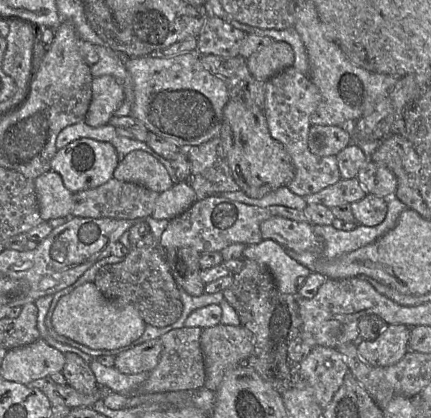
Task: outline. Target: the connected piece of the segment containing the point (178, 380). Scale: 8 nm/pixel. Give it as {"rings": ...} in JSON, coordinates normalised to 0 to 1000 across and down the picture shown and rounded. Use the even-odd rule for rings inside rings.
{"rings":[[[422,782],[401,787],[371,806],[378,835],[364,876],[346,890],[346,902],[316,940],[353,943],[420,933],[462,933],[473,926],[476,876],[464,830],[471,785]]]}

